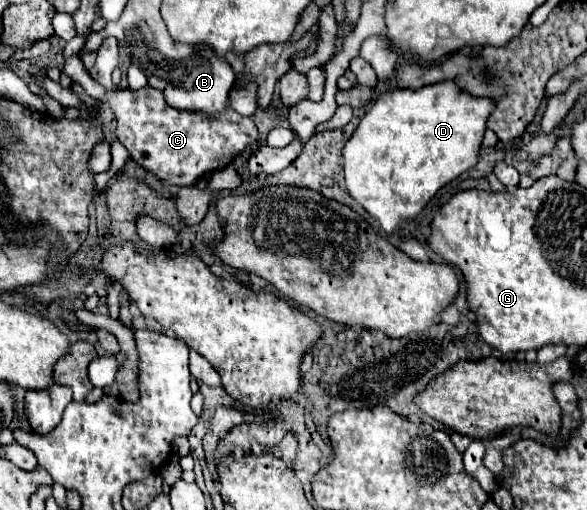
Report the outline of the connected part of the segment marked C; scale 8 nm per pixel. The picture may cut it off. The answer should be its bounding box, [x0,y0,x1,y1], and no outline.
[65,54,257,186]

